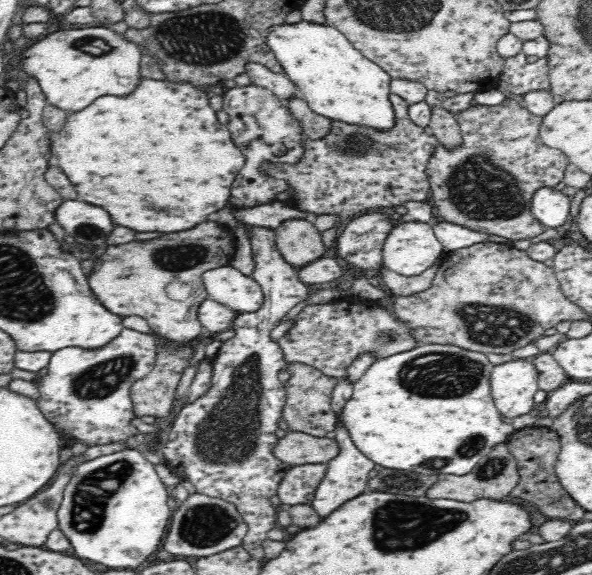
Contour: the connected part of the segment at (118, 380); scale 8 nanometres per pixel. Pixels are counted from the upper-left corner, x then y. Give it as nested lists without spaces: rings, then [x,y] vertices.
[[[124,328],[118,337],[100,349],[82,349],[74,346],[56,351],[51,354],[48,361],[46,375],[35,381],[40,392],[37,400],[38,408],[44,417],[56,426],[65,443],[78,440],[88,444],[88,447],[116,441],[125,443],[127,437],[140,435],[139,431],[130,424],[130,420],[136,417],[130,397],[132,384],[146,377],[153,370],[158,352],[156,339],[152,333],[144,334],[129,328]]]

